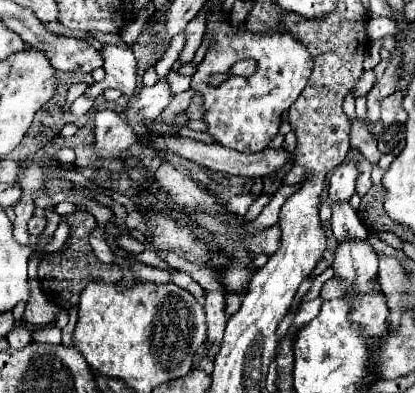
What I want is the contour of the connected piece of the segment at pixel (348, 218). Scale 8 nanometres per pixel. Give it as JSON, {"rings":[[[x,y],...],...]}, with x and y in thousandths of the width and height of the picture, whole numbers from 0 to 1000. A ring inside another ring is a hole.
{"rings":[[[824,514],[819,524],[805,524],[795,580],[800,580],[800,601],[814,616],[882,611],[887,606],[887,585],[872,575],[863,545],[843,529],[839,514]]]}

